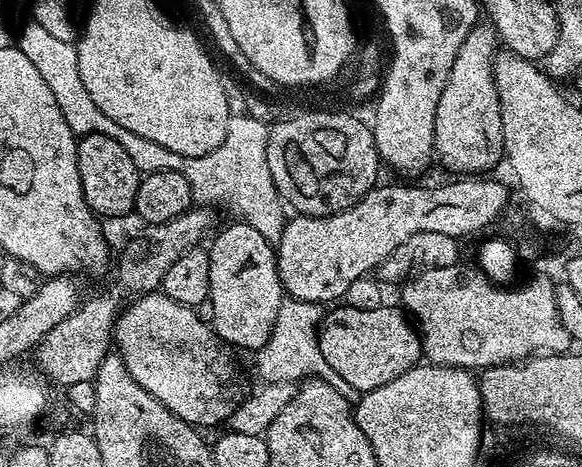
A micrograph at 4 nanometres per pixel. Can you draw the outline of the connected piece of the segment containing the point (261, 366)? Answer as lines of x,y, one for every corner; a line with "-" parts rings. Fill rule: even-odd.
284,299
281,310
277,310
277,322
273,322
273,334
269,342
265,342
265,346
254,353
255,368
260,381
266,384
290,384
313,377
321,379
354,406
359,402
360,392
349,386
345,378
329,366
325,354
321,354
319,330
324,315
324,309
320,305
310,304
304,300

